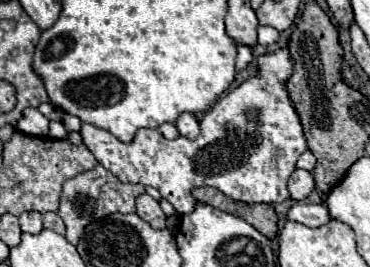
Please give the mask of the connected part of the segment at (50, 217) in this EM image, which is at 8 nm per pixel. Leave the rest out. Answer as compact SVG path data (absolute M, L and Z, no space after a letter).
M45 213L43 215L43 227L51 229L51 231L55 231L59 235L65 235L65 223L57 213Z

